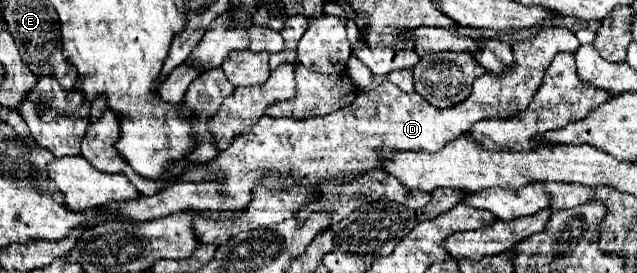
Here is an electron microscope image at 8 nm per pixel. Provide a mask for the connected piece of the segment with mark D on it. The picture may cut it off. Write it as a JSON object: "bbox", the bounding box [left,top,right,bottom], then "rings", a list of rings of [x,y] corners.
{"bbox":[100,27,580,223],"rings":[[[546,27],[536,37],[522,41],[522,43],[516,43],[512,47],[516,65],[510,67],[504,77],[496,77],[494,73],[482,75],[480,79],[474,81],[472,95],[452,109],[436,109],[418,93],[404,93],[396,85],[392,85],[390,81],[384,81],[368,93],[358,93],[356,101],[350,107],[340,109],[336,113],[330,113],[326,117],[312,117],[312,119],[296,121],[296,119],[272,119],[272,117],[264,115],[252,127],[252,133],[236,137],[234,143],[226,151],[220,153],[218,159],[210,161],[212,169],[224,169],[226,171],[224,183],[216,183],[216,181],[182,183],[182,181],[178,181],[178,183],[172,183],[170,187],[158,191],[152,197],[138,197],[138,199],[130,199],[130,201],[112,201],[112,203],[102,205],[100,209],[124,215],[126,219],[132,219],[132,221],[144,223],[144,221],[154,221],[154,219],[178,213],[178,211],[208,211],[208,209],[238,211],[238,209],[244,209],[252,199],[250,193],[254,191],[254,185],[258,185],[258,183],[262,183],[268,189],[286,189],[286,187],[294,187],[294,185],[318,187],[322,183],[334,183],[334,185],[350,183],[350,181],[358,179],[360,175],[380,167],[378,157],[388,157],[388,155],[392,157],[394,151],[424,151],[424,149],[440,151],[448,141],[470,133],[470,129],[476,121],[516,117],[516,113],[522,113],[524,109],[528,109],[528,103],[532,101],[532,95],[540,87],[544,71],[552,63],[554,55],[560,51],[576,53],[578,47],[580,47],[580,41],[576,39],[576,35],[572,31],[562,29],[562,27]]]}

